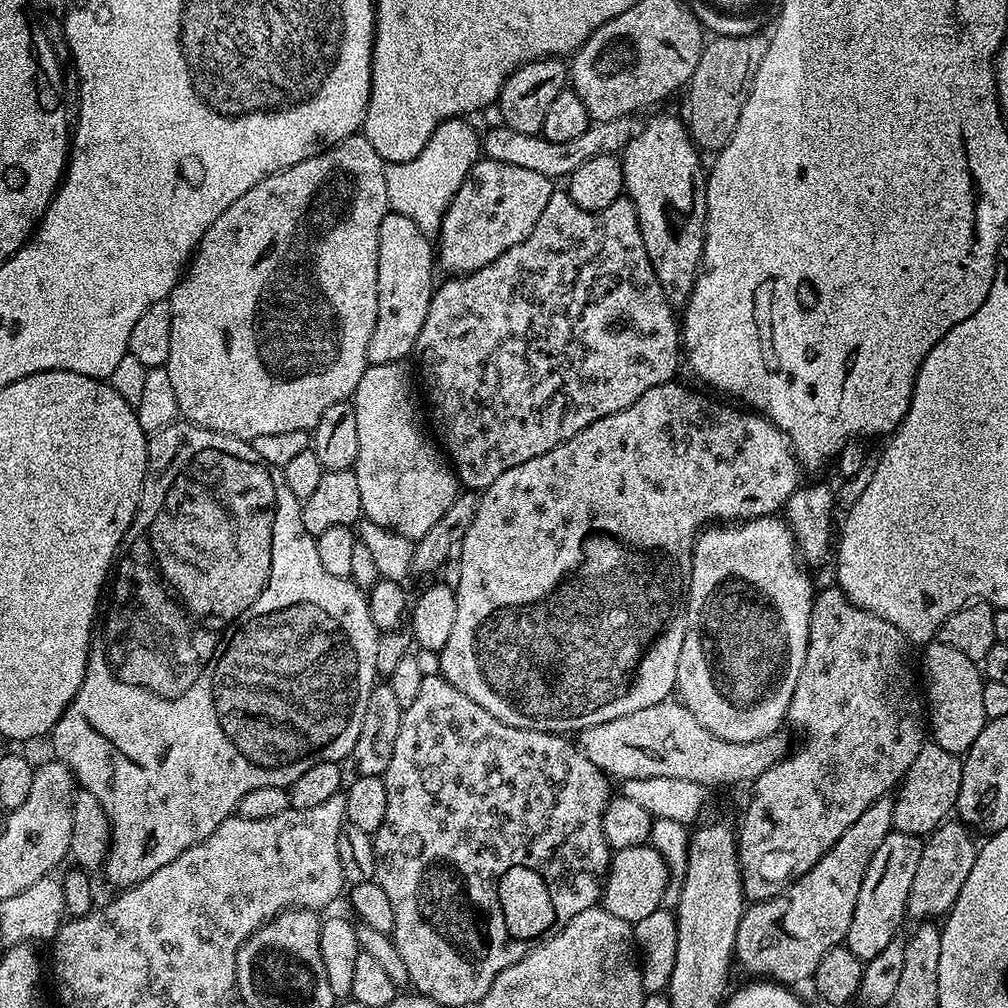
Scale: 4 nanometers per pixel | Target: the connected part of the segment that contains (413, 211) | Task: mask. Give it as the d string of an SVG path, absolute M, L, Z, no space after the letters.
M464 118L443 120L430 134L426 146L410 162L388 164L384 169L386 178L386 198L393 212L404 214L429 238L435 237L440 230L448 203L458 194L458 186L468 177L477 160L482 156L482 136L468 125Z

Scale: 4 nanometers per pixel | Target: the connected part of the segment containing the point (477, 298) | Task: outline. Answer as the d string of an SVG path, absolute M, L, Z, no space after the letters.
M553 191L550 202L546 202L546 210L542 210L542 218L538 218L534 230L530 230L528 237L518 242L518 246L510 246L510 250L498 254L494 262L476 272L453 275L441 288L439 285L433 291L430 310L426 310L426 322L422 322L422 330L418 334L415 360L420 371L418 384L424 387L428 412L436 427L435 439L454 465L457 481L468 490L488 488L498 474L514 466L522 466L522 462L530 462L530 458L538 458L538 454L546 454L546 450L554 450L554 446L574 438L574 434L586 430L586 426L598 422L598 418L626 410L626 406L646 394L646 390L669 383L675 377L672 375L676 367L682 364L682 328L677 313L658 282L656 271L650 266L632 201L621 198L610 202L606 210L591 212L579 208L568 197L567 191Z

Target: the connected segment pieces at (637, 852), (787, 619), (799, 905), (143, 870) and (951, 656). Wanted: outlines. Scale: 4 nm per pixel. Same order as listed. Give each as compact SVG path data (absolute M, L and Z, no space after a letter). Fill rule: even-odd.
M651 843L617 848L612 852L612 863L608 865L608 874L604 878L602 907L614 914L614 918L622 918L627 924L635 926L642 922L642 918L662 907L668 880L668 863Z
M779 515L759 516L757 520L724 522L719 526L708 526L697 535L696 544L692 548L692 577L688 583L688 625L686 638L682 642L682 654L678 654L678 674L675 691L679 699L710 730L710 734L718 734L726 742L754 742L766 738L770 734L781 731L788 720L788 711L794 698L794 688L798 686L798 674L802 674L802 662L806 662L808 649L808 627L814 599L814 587L808 577L809 569L796 546L796 536L787 519Z
M891 799L874 802L866 814L862 814L862 818L858 818L858 822L854 822L854 826L850 826L850 830L846 830L846 834L842 834L834 846L830 846L830 850L805 876L799 876L785 892L780 892L774 898L758 900L745 907L742 922L738 924L734 960L749 972L749 977L776 981L787 986L797 986L803 980L811 981L824 955L831 948L839 948L845 943L850 922L854 918L854 906L858 906L858 890L862 886L862 878L866 878L874 850L878 850L878 846L882 846L882 838L894 830L893 818L894 804Z
M187 422L171 424L163 428L162 431L151 433L148 436L148 472L144 475L144 488L140 491L136 516L132 519L132 525L128 528L127 537L122 545L122 555L115 565L115 575L110 580L110 592L112 588L112 592L116 596L110 597L109 600L107 597L102 619L95 625L82 686L76 697L70 702L70 706L66 706L62 718L58 718L58 722L50 733L51 755L69 768L83 791L94 794L94 798L98 798L108 819L108 824L112 827L112 841L108 844L108 856L104 859L102 873L104 872L105 878L110 883L117 884L117 889L127 890L134 884L140 884L146 878L150 878L150 874L154 874L154 870L162 870L162 866L166 866L166 862L174 862L174 858L178 858L178 854L190 850L190 846L210 838L210 834L214 834L214 830L218 830L220 823L239 809L242 798L246 798L246 794L250 794L250 790L259 790L261 786L288 788L298 778L302 778L302 774L306 774L306 770L310 770L310 766L314 766L317 762L330 762L331 760L344 762L351 757L354 742L358 742L358 730L362 730L362 714L366 711L366 698L370 698L370 690L378 682L378 673L374 662L374 650L378 646L376 641L378 629L370 618L367 595L357 588L351 579L326 574L326 569L322 567L322 562L318 558L316 537L309 534L302 522L301 507L301 501L296 500L294 494L290 494L290 486L286 486L283 471L257 460L251 443L247 440L239 440L233 436L199 428L197 424Z
M933 642L923 649L922 680L926 685L926 708L930 713L930 736L942 750L967 753L968 747L982 734L989 718L982 706L985 677L977 661L966 658L962 650ZM928 683L928 688L927 684Z

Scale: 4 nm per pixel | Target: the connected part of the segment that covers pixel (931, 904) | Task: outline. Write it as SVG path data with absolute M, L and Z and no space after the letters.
M945 822L924 840L922 862L918 862L918 874L914 874L914 886L908 899L908 916L916 922L928 922L933 918L943 917L952 911L958 894L962 894L962 886L966 886L966 878L970 878L970 870L974 870L974 862L980 853L978 840L963 822Z

